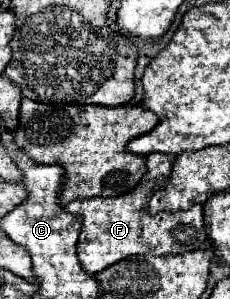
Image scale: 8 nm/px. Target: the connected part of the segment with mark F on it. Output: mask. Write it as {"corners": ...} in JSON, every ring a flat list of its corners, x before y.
{"corners":[[151,153,147,155,147,167,149,173,141,183,127,195,121,197,91,197,83,201,75,201,79,205,65,207,65,211,75,211,83,217,83,229,81,239,77,243,77,255,91,275,107,269,109,265,131,257,131,255,181,255,185,251,203,249,209,241,205,223,203,223,203,207,195,205,187,211,177,213,159,213,159,215,147,215,147,203,151,199,151,193,161,191,171,175,171,159,163,153]]}

